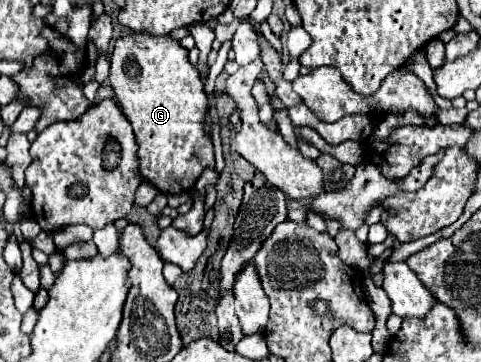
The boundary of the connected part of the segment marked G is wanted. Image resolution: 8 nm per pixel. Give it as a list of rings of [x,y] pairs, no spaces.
[[[124,36],[116,42],[110,56],[110,82],[124,116],[134,128],[142,176],[164,194],[190,192],[200,174],[206,168],[214,168],[214,144],[204,128],[208,98],[198,70],[188,62],[188,50],[168,36]]]

